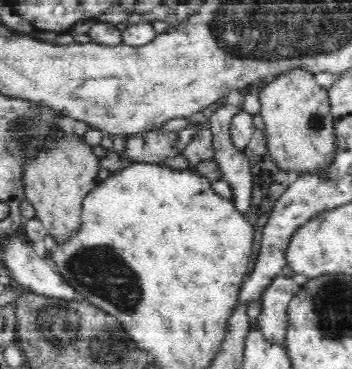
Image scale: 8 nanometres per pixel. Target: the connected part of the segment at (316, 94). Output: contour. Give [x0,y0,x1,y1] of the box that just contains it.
[259,69,335,176]

